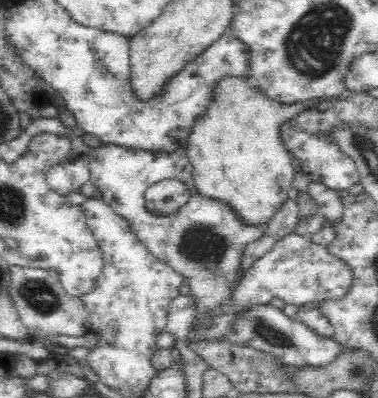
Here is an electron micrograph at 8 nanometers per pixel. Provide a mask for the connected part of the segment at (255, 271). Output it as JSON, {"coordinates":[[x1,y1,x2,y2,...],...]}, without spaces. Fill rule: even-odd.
{"coordinates":[[291,233,276,241,264,255,258,256,258,259,246,269,242,269,242,272,233,301,215,312,213,327,208,331,197,331,194,328,191,336,200,338,201,341,217,341,217,337,230,327,236,313,240,315,240,311,245,307,271,304,274,299,282,299,288,305,298,307,341,301,350,294,354,280,352,268,346,261,330,254,326,244,314,242,311,234,298,233]]}

